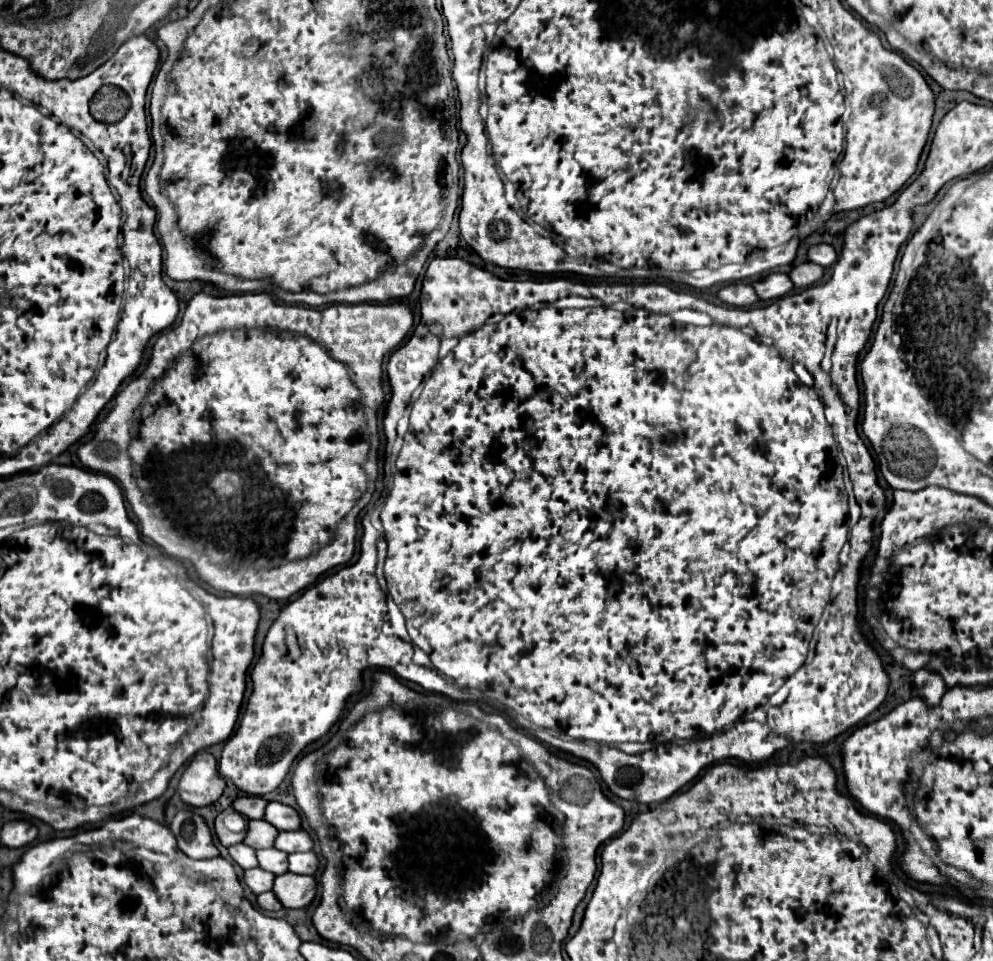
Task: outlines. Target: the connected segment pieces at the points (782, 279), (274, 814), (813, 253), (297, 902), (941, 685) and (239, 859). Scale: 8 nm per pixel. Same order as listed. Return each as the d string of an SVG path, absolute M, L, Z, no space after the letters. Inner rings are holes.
M769 274L767 278L753 284L761 300L777 300L793 290L793 282L787 274Z
M269 802L265 810L265 820L271 822L279 830L299 830L301 828L301 814L281 802Z
M817 244L809 250L809 260L827 268L827 266L837 262L837 252L831 244Z
M285 872L275 878L273 892L279 896L285 908L305 908L317 896L317 880L313 876Z
M921 668L915 672L915 686L917 686L919 696L923 696L927 700L927 704L931 704L931 706L939 704L941 696L947 690L945 680L937 672L927 670L927 668Z
M243 842L231 846L231 848L229 848L229 856L231 856L243 870L247 870L247 868L257 868L257 866L259 866L255 850L253 850L251 846L243 844Z

